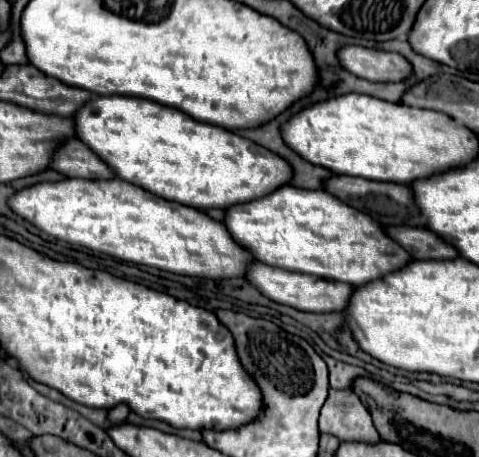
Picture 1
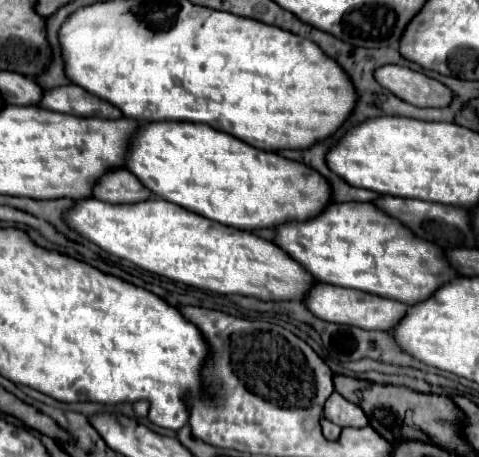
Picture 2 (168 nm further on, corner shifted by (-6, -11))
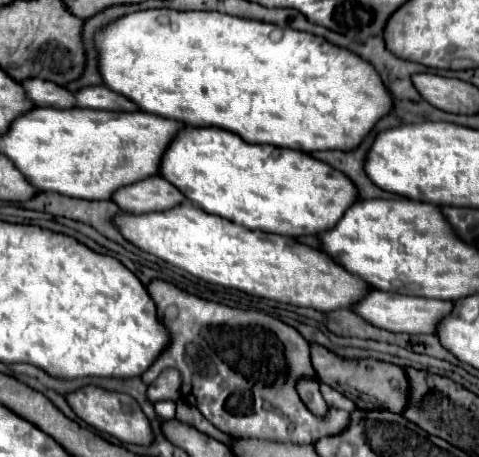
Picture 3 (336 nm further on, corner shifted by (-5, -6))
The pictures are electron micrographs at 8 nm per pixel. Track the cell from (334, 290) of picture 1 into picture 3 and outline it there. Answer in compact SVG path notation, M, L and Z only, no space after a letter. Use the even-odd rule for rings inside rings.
M374 289L352 311L362 315L368 323L372 323L380 329L386 329L386 331L412 333L412 335L418 335L418 333L432 335L434 327L438 327L438 319L442 319L442 315L448 315L450 311L454 311L454 303L452 301L440 301L440 299L426 299L426 297L394 295L394 293Z

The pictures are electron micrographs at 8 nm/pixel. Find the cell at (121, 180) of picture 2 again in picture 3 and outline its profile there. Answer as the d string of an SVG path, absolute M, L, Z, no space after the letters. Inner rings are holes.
M160 175L122 187L114 193L112 199L122 211L128 211L134 215L168 211L170 207L176 207L178 203L186 201L186 197Z

